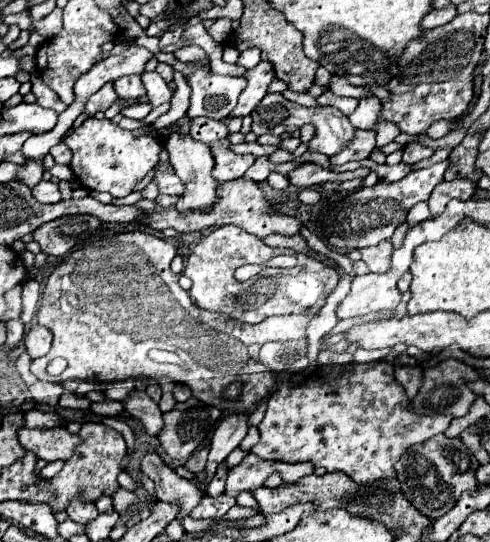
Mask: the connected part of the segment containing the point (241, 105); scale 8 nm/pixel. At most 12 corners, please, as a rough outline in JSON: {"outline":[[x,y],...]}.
{"outline":[[262,60],[242,74],[240,92],[232,116],[248,116],[268,92],[276,72]]}

